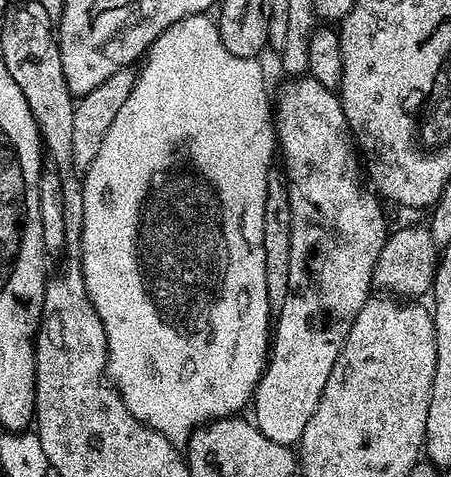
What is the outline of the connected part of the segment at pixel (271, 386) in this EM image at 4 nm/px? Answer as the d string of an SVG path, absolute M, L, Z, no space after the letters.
M309 76L291 77L273 99L272 113L276 146L290 188L292 260L288 260L288 296L277 311L266 369L254 390L252 421L268 440L293 447L301 442L304 428L308 428L316 404L320 404L324 384L328 384L328 376L332 376L332 368L344 348L348 332L352 332L356 316L360 316L360 308L364 308L372 296L376 260L386 243L388 227L382 215L383 203L362 187L364 174L360 169L356 139L344 116L342 99L335 91L324 88L324 84Z

